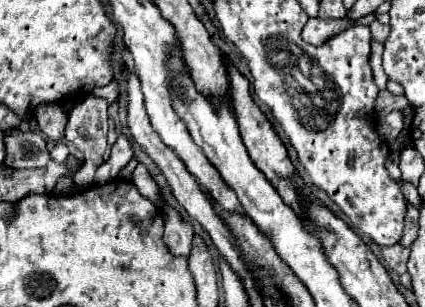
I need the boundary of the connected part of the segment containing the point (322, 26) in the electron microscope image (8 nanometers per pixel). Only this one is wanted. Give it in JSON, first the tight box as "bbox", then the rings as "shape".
{"bbox":[302,16,374,46],"shape":[[[364,16],[360,20],[348,20],[348,18],[342,18],[342,20],[318,20],[318,18],[310,18],[308,24],[304,26],[304,32],[302,32],[302,38],[312,44],[312,46],[318,46],[318,44],[324,44],[328,38],[352,28],[352,26],[358,26],[358,24],[366,24],[370,26],[370,22],[374,20],[374,16]]]}

